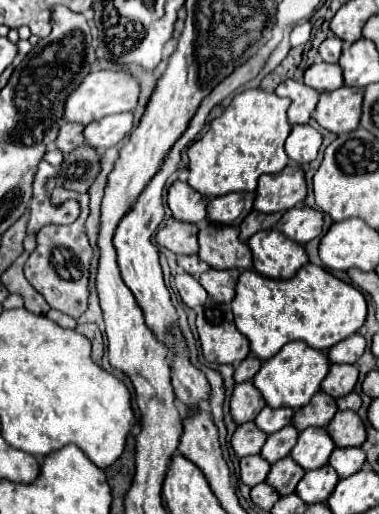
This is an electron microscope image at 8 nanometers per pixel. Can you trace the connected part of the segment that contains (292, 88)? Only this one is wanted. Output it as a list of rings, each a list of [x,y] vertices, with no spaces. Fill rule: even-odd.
[[[285,80],[277,86],[275,90],[277,96],[285,96],[291,98],[291,106],[289,106],[289,122],[295,124],[307,124],[311,118],[311,112],[315,110],[317,104],[317,92],[309,86],[305,86],[303,82],[297,80]]]

